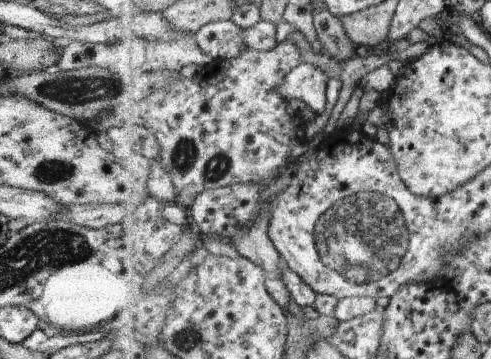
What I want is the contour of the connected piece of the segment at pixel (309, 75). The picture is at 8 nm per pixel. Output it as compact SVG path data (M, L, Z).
M303 63L286 77L280 91L287 100L302 100L318 113L327 108L327 82L329 76L319 66Z

